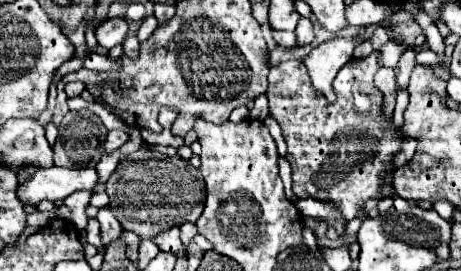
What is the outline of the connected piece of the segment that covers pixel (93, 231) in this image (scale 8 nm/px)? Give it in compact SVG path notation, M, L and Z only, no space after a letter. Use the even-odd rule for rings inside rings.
M90 218L86 226L86 238L87 242L98 247L98 252L103 253L105 248L100 238L100 223L96 218ZM102 245L102 248L100 248Z

